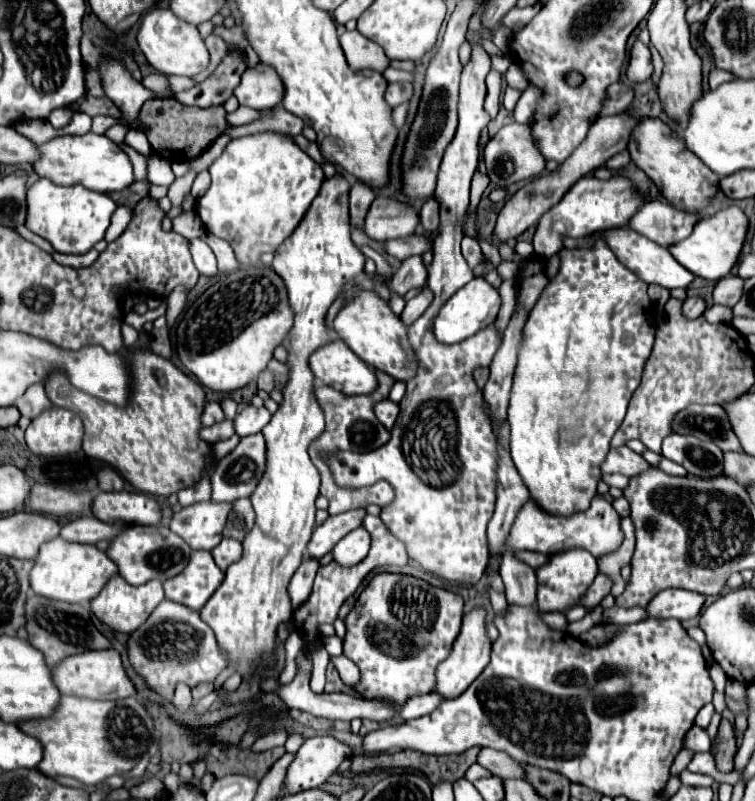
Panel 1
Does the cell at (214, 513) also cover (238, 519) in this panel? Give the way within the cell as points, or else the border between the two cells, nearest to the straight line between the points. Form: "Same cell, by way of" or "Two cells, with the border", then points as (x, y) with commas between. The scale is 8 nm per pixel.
Two cells, with the border (222, 537), (223, 530), (226, 526), (227, 518), (229, 517), (231, 510), (233, 509), (232, 503)

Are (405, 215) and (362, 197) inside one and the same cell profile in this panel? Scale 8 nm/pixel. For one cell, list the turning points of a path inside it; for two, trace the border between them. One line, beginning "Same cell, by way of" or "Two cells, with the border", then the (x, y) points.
Two cells, with the border (364, 230), (366, 213), (369, 211), (370, 205), (373, 203), (373, 200), (376, 198), (377, 194)

